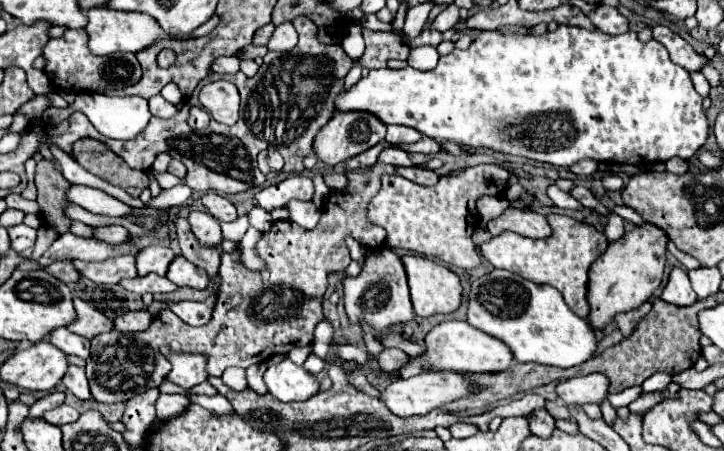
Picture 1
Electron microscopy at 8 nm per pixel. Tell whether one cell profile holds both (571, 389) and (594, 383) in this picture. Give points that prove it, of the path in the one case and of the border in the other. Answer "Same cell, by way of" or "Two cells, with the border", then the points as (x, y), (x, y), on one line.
Same cell, by way of (583, 388)

